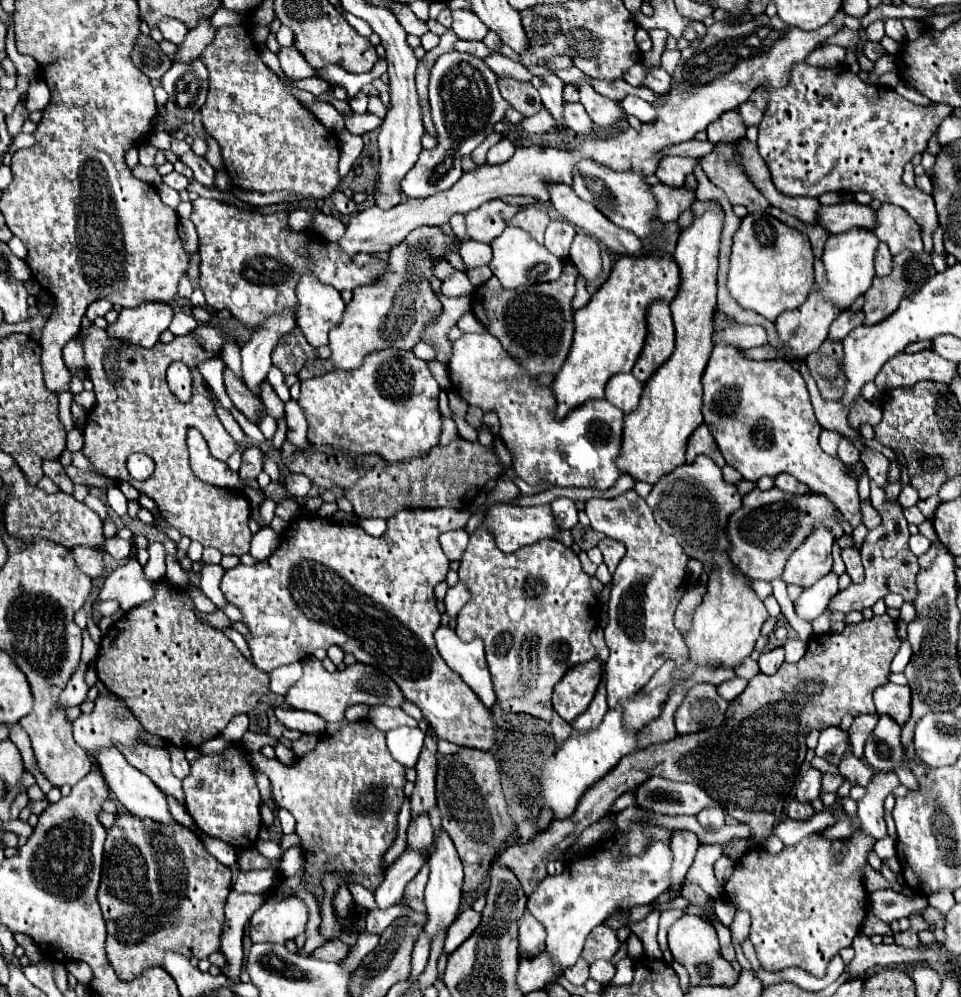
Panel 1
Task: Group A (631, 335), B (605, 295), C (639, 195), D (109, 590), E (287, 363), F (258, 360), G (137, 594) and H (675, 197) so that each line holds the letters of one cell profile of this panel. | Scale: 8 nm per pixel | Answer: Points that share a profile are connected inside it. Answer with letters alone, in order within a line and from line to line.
A B
C
D G
E
F
H

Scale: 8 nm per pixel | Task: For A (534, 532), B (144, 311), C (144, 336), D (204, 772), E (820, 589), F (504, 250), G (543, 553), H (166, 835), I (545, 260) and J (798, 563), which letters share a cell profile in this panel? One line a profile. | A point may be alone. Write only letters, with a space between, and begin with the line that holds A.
A
B C
D
E
F I
G
H
J

